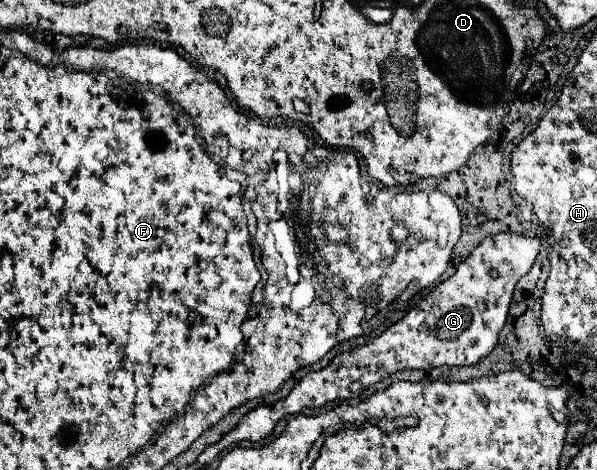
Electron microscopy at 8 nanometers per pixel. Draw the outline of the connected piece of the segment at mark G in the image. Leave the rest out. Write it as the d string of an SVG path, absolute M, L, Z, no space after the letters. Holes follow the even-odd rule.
M501 232L501 234L489 234L487 238L481 240L481 244L457 266L457 272L447 278L445 282L441 282L435 290L431 290L417 306L417 310L409 310L405 314L405 318L401 318L397 324L389 326L381 336L377 336L375 340L367 342L365 346L357 346L349 352L343 352L339 356L335 356L331 360L329 366L325 366L319 372L309 372L303 380L299 380L293 390L289 392L287 398L283 398L281 402L273 402L269 406L257 406L255 410L251 410L249 414L245 414L241 418L241 422L225 434L225 448L249 440L249 442L259 442L261 438L265 438L267 434L271 434L271 428L285 416L285 414L297 414L303 408L321 408L323 404L327 404L329 400L349 400L360 395L367 389L367 386L385 380L385 376L399 372L399 370L433 370L439 366L473 366L477 364L481 358L485 358L489 352L493 352L493 348L497 346L499 334L505 326L507 320L507 312L509 312L509 304L513 298L513 288L515 284L531 270L537 254L539 254L539 246L541 246L541 238L535 236L519 236L519 234L511 234L511 232ZM359 382L358 390L352 389L351 384Z

